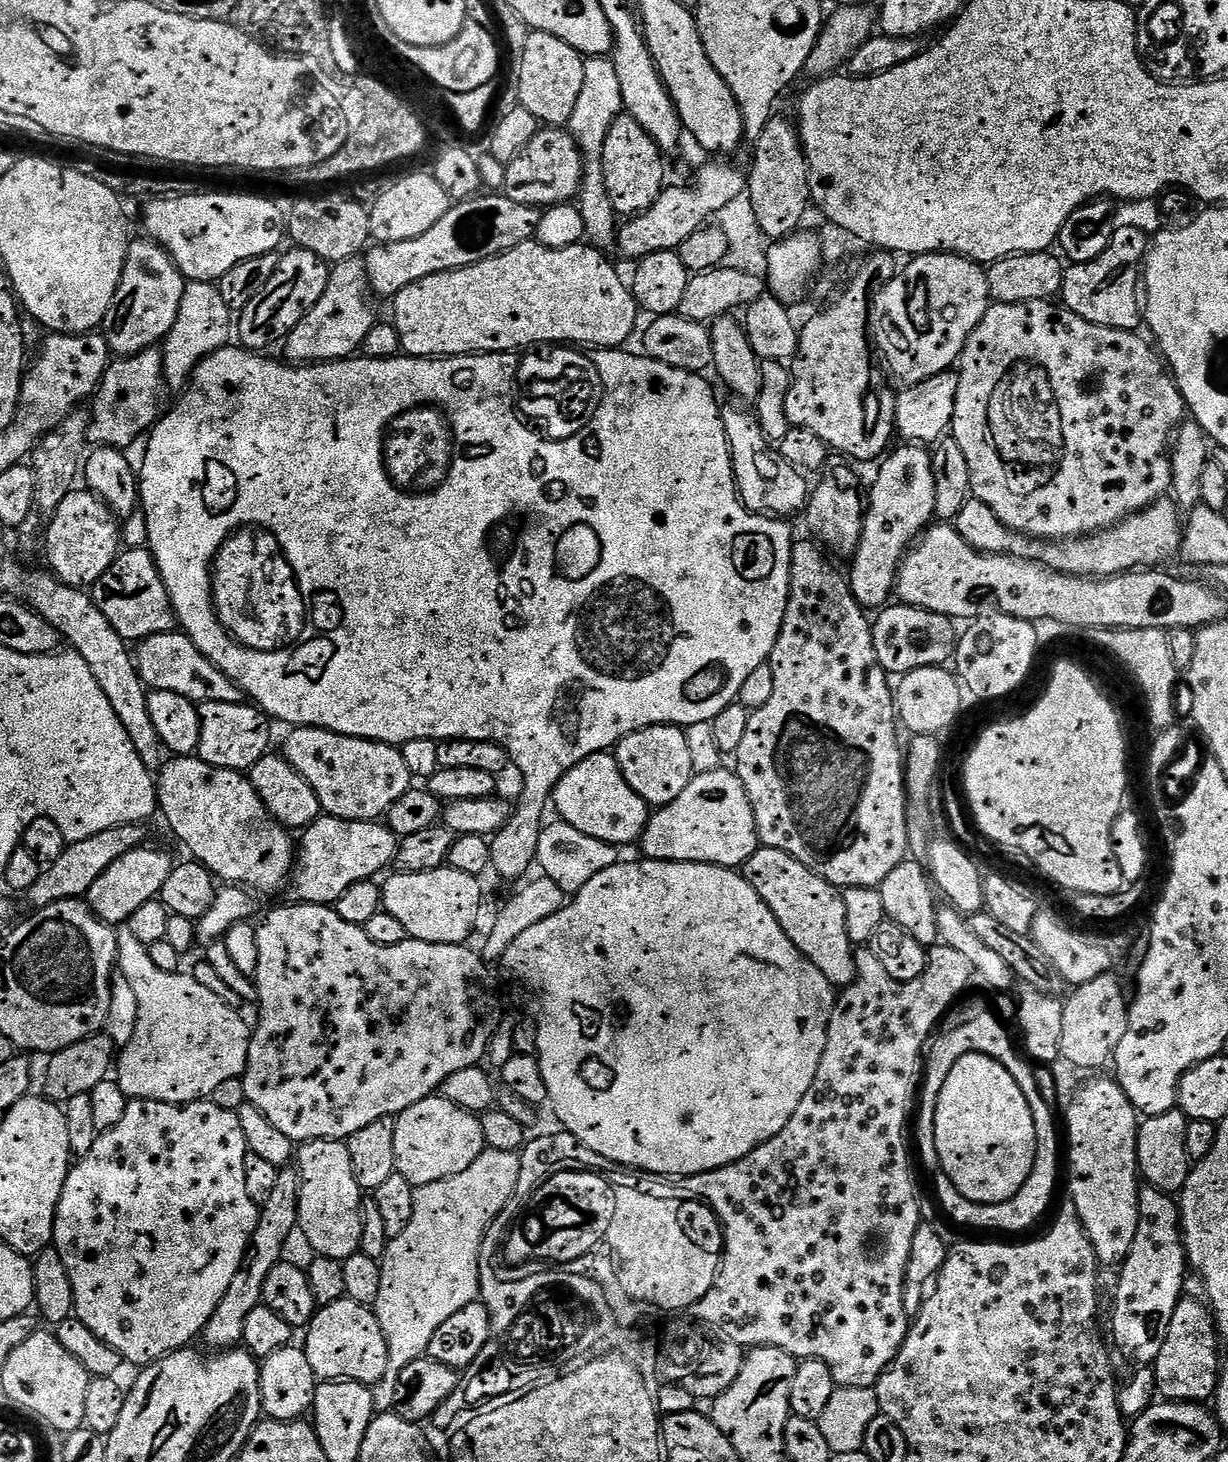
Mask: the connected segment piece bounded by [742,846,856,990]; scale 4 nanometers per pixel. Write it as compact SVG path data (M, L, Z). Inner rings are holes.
M763 846L742 865L742 874L750 886L754 886L762 902L770 906L786 938L790 938L801 954L826 974L833 988L843 990L856 981L856 952L846 934L844 897L833 884L814 874L814 870L802 866L798 858Z

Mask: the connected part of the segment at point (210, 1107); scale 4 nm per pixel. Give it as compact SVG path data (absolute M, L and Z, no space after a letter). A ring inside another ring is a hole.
M129 1099L126 1114L122 1114L122 1122L110 1130L99 1133L94 1142L94 1150L90 1154L79 1157L69 1167L68 1177L62 1186L62 1198L58 1202L56 1221L52 1231L54 1246L58 1254L62 1254L62 1262L66 1262L66 1274L70 1274L70 1286L74 1286L75 1319L86 1322L106 1346L118 1350L121 1361L139 1366L153 1364L163 1356L169 1356L180 1348L187 1348L192 1339L199 1337L204 1331L206 1322L218 1310L218 1302L222 1302L222 1294L230 1290L230 1282L234 1282L234 1274L244 1267L252 1236L260 1221L261 1209L252 1201L248 1193L248 1160L250 1153L246 1137L242 1132L242 1124L237 1113L222 1110L222 1106L212 1103L211 1099L196 1100L193 1104L167 1104L157 1100Z

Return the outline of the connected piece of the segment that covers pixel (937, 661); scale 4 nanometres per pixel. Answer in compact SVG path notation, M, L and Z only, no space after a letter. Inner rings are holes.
M899 602L881 607L878 615L872 626L874 654L878 654L878 662L885 672L903 674L919 668L935 668L947 665L955 657L958 628L956 632L953 617Z

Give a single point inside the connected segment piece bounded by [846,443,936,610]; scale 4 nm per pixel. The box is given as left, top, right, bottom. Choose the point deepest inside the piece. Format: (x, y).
(901, 506)

